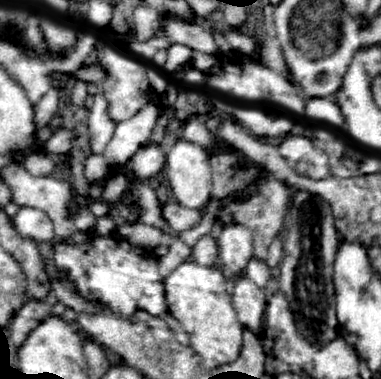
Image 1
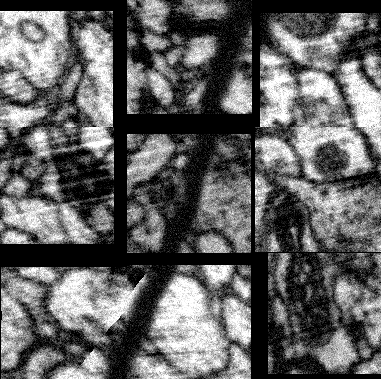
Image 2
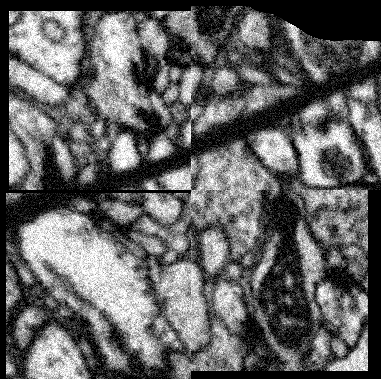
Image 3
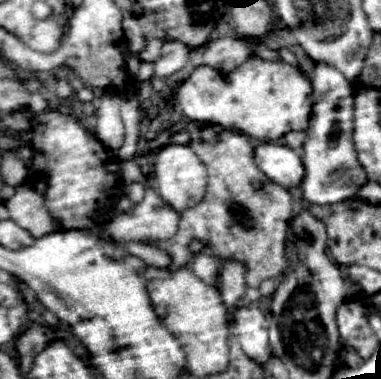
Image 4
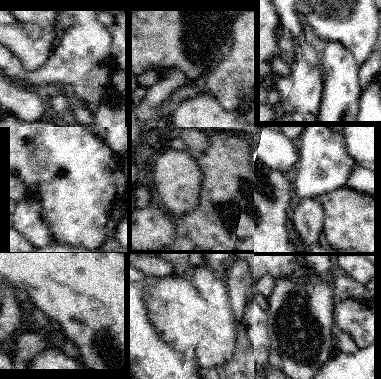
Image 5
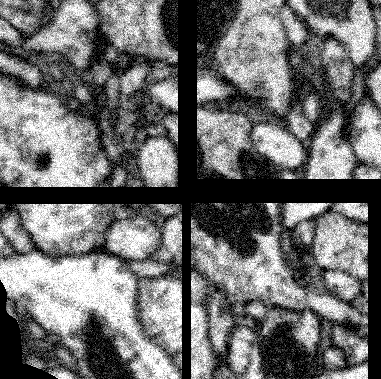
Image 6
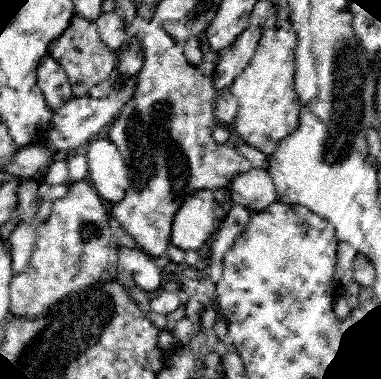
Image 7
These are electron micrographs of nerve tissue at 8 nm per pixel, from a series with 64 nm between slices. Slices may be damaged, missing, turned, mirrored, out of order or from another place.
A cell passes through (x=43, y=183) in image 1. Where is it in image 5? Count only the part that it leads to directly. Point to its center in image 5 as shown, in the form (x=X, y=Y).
(x=27, y=217)

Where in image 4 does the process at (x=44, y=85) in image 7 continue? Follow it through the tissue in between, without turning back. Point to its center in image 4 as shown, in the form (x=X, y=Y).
(x=373, y=193)

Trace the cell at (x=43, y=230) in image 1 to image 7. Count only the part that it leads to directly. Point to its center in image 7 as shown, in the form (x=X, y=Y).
(x=364, y=272)

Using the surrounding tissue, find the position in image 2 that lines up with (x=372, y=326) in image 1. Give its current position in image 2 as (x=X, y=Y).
(x=373, y=312)

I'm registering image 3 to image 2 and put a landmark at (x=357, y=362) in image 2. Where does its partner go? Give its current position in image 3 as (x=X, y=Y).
(x=335, y=366)

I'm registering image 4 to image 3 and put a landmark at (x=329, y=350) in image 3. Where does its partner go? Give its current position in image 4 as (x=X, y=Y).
(x=346, y=367)

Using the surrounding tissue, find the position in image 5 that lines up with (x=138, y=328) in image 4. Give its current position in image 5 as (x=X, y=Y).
(x=136, y=339)

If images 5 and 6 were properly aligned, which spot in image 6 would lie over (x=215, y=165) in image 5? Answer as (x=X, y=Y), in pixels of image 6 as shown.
(x=220, y=146)

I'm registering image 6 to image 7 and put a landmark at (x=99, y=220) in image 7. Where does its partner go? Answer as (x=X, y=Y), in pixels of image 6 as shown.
(x=251, y=99)

